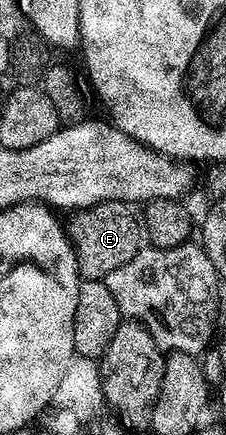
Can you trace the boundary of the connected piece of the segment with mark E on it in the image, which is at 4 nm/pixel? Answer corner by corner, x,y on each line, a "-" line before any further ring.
108,201
95,207
83,207
75,210
70,223
65,224
66,234
74,249
78,262
78,274
82,279
105,280
112,269
120,269
132,257
136,257
138,248
143,246
144,234
139,216
134,216
135,208
128,203

